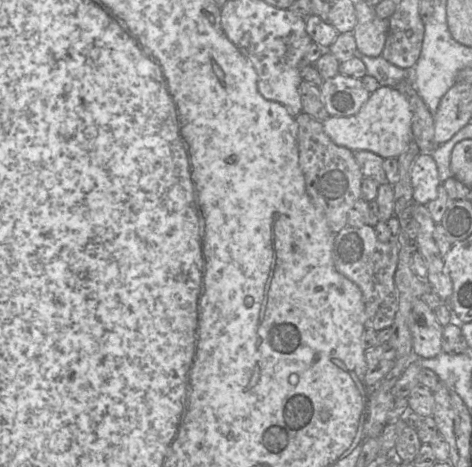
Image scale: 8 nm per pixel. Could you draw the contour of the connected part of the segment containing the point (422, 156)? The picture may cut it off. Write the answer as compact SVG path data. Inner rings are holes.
M420 152L411 167L413 201L426 205L437 198L440 180L430 152Z

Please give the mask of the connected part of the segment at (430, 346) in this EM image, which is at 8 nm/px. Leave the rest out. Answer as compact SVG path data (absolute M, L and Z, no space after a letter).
M422 300L414 302L409 315L409 329L412 335L412 351L421 358L434 358L442 352L443 327L434 310Z

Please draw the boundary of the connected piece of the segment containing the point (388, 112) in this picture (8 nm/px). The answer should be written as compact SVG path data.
M380 86L359 112L349 117L330 116L323 122L325 133L339 146L351 151L371 151L383 159L398 158L413 141L412 110L407 97L396 87Z

